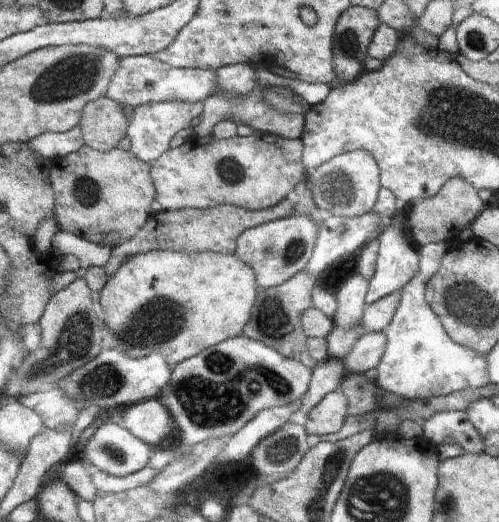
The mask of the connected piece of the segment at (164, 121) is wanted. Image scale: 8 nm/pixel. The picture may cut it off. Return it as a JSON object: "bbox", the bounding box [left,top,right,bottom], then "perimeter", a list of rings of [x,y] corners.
{"bbox":[126,101,203,164],"perimeter":[[[160,101],[160,103],[148,103],[134,107],[126,127],[126,136],[130,138],[129,152],[143,163],[150,164],[159,159],[170,149],[170,142],[178,133],[190,126],[192,119],[200,118],[203,111],[203,103],[187,103],[184,101]]]}

